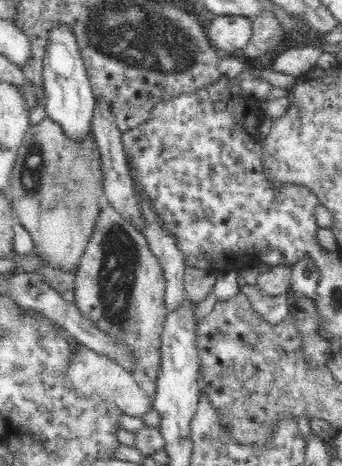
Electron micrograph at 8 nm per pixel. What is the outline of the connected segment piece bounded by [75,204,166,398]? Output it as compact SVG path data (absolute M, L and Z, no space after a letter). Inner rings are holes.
M112 204L102 208L99 212L96 226L78 262L76 282L80 284L80 290L76 290L75 303L82 309L82 312L90 316L109 336L124 340L135 347L137 356L139 356L139 366L132 376L138 381L139 386L154 398L161 368L159 346L161 345L160 335L165 321L164 310L166 309L164 265L156 257L148 244L148 239L136 227L134 221L124 217Z

